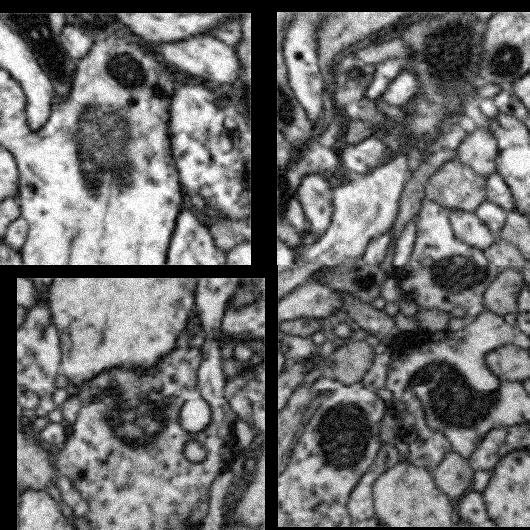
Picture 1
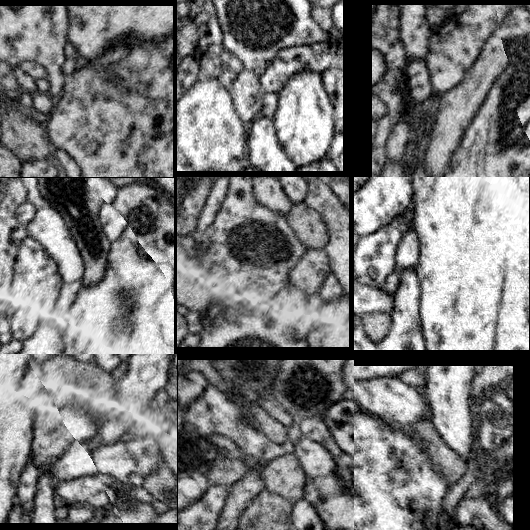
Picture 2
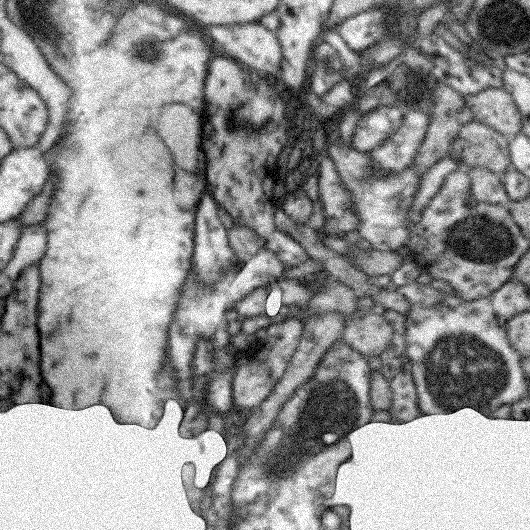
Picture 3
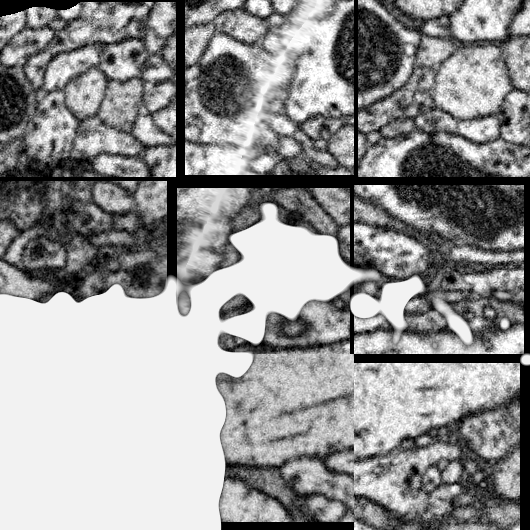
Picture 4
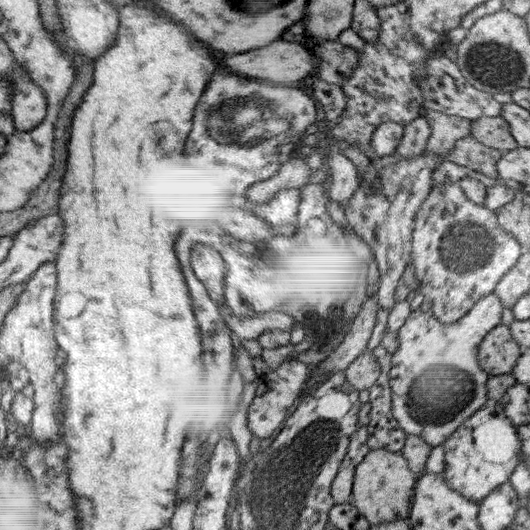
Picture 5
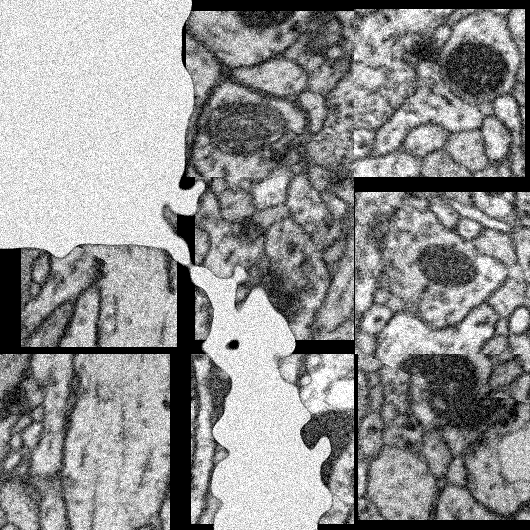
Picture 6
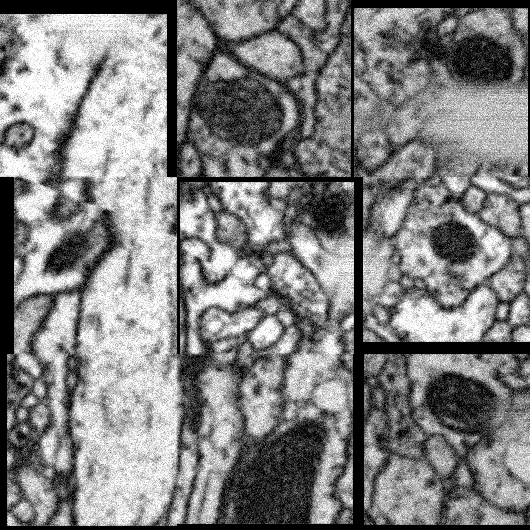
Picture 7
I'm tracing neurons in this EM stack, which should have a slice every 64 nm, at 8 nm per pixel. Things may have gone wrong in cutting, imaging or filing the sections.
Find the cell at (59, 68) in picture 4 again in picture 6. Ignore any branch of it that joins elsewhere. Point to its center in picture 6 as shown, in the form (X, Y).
(497, 140)

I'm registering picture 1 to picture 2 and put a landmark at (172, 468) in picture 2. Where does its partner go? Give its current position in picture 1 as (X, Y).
(343, 306)

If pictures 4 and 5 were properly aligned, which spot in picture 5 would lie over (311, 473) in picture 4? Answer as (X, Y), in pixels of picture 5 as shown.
(41, 241)

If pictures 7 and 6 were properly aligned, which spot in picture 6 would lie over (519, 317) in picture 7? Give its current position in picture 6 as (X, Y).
(517, 330)

